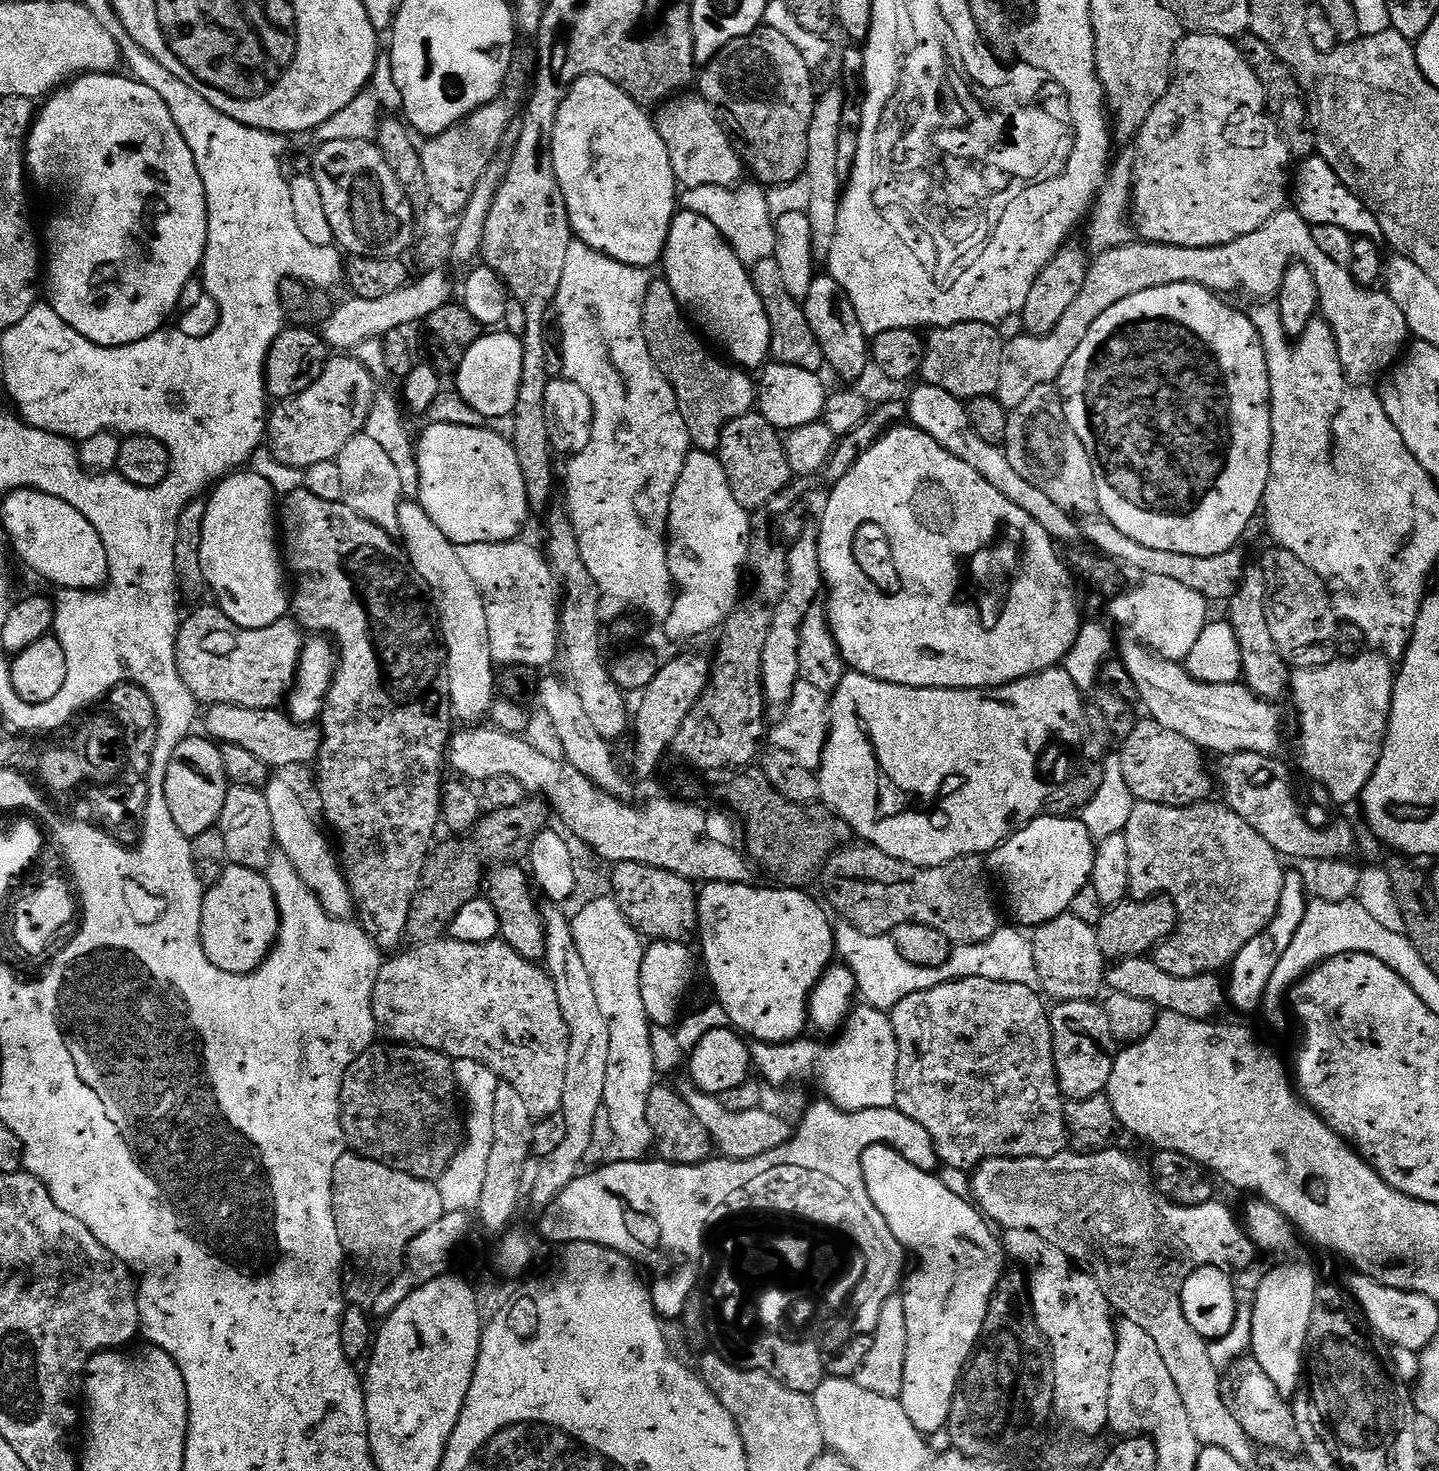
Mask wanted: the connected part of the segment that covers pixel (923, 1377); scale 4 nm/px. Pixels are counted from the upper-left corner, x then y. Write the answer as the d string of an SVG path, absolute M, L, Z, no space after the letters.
M885 1144L870 1146L862 1154L860 1165L870 1202L874 1202L878 1214L886 1218L886 1226L890 1226L897 1245L903 1251L905 1248L913 1252L917 1260L916 1269L907 1273L902 1284L906 1306L906 1374L898 1399L906 1410L906 1418L914 1422L921 1434L945 1431L960 1377L976 1351L992 1291L1002 1275L1002 1248L997 1237L996 1240L992 1237L993 1229L975 1203L967 1199L964 1201L939 1180L939 1175L923 1172L918 1166L906 1162L906 1158L902 1158L893 1148L887 1148Z

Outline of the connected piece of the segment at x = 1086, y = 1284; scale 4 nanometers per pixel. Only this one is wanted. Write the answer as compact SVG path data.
M1007 1230L1002 1236L1002 1248L1026 1269L1028 1295L1032 1298L1032 1315L1037 1328L1048 1341L1052 1353L1052 1369L1056 1375L1055 1415L1061 1416L1081 1437L1096 1438L1100 1431L1108 1428L1108 1407L1110 1406L1110 1374L1116 1353L1116 1326L1114 1309L1102 1294L1098 1282L1087 1272L1065 1262L1038 1234Z

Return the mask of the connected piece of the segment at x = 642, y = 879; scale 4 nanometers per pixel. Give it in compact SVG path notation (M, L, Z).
M622 862L615 865L610 872L611 895L616 905L622 910L622 914L636 927L641 937L649 941L675 940L677 942L688 942L693 939L697 931L700 919L696 902L698 899L698 888L695 883L678 874L670 874L670 870L658 870L654 866L642 866L638 862Z

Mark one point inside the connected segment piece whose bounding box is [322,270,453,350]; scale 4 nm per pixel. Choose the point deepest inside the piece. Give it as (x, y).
(357, 321)

